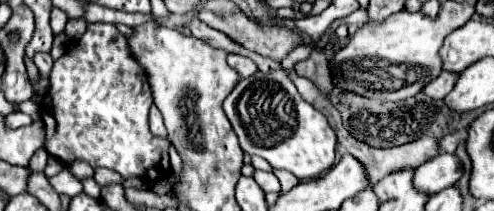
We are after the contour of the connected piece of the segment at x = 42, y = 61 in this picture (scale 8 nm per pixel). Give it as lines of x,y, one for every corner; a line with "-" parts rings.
40,52
40,54
36,54
34,56
34,64
38,66
38,70
40,70
40,74
42,76
48,76
50,74
50,68
52,68
52,56
50,54
46,54
46,52

